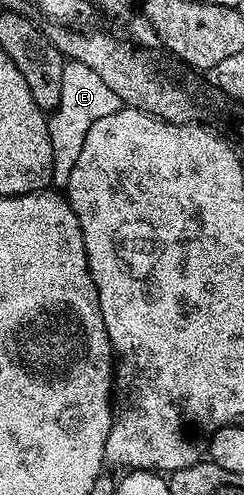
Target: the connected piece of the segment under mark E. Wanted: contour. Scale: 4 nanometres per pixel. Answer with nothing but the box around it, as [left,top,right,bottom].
[49,61,123,189]

